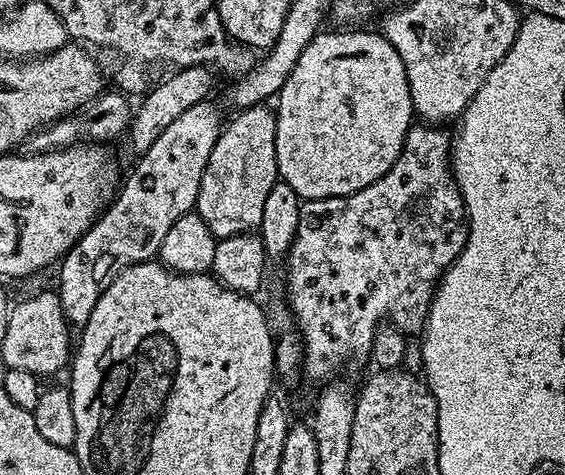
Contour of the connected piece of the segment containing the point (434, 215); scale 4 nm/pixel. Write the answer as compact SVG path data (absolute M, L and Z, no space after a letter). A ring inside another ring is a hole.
M426 122L416 123L407 132L397 162L393 162L391 169L381 178L377 178L377 182L365 186L365 190L357 190L348 196L334 196L324 200L305 200L300 203L297 234L285 257L285 264L288 264L287 301L285 301L285 304L297 325L297 331L303 346L304 362L302 371L306 375L308 372L309 375L323 380L342 362L343 356L370 357L375 333L384 322L390 321L394 327L404 334L422 333L423 324L427 321L427 315L429 314L431 300L435 296L435 285L439 283L440 275L446 272L447 267L461 254L469 231L467 207L463 205L463 196L455 184L455 178L451 170L450 155L453 140L450 135L446 136L443 131L442 127L432 126Z

